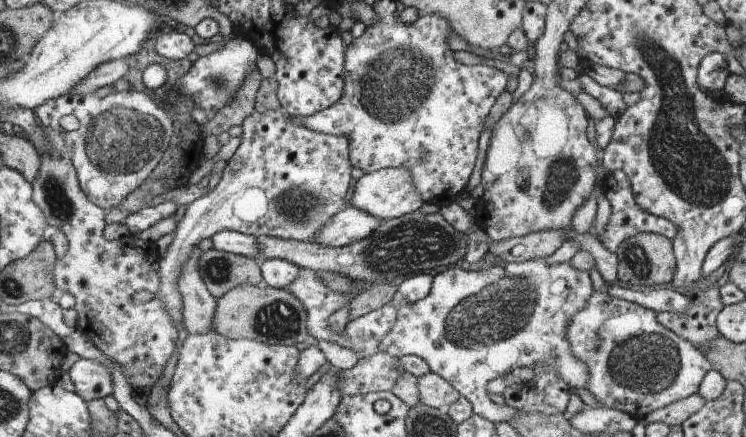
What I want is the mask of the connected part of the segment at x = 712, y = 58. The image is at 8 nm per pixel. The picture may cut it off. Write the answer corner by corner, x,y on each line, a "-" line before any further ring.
714,51
705,56
700,62
697,84
700,86
700,90
713,94
725,88
725,82
730,74
723,52

